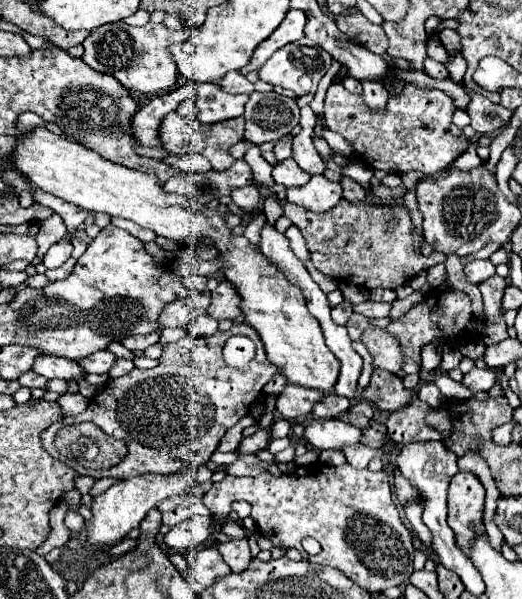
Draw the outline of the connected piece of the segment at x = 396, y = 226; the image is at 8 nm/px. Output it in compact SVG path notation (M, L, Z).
M341 200L335 208L315 214L295 204L285 204L285 216L301 230L307 240L307 248L311 252L313 266L335 278L347 280L355 286L363 286L367 290L389 288L407 284L413 276L417 276L423 268L431 268L435 264L445 262L445 254L417 256L411 242L413 222L403 206L383 206L383 204L351 204Z

